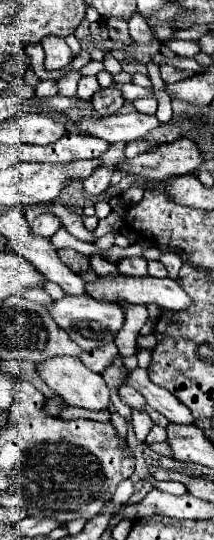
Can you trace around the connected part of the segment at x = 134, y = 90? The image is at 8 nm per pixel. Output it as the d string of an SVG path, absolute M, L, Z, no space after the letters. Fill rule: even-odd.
M131 83L131 85L117 85L117 87L123 91L123 97L127 101L135 101L137 97L153 97L153 91L149 91L145 87L139 87L135 83Z

